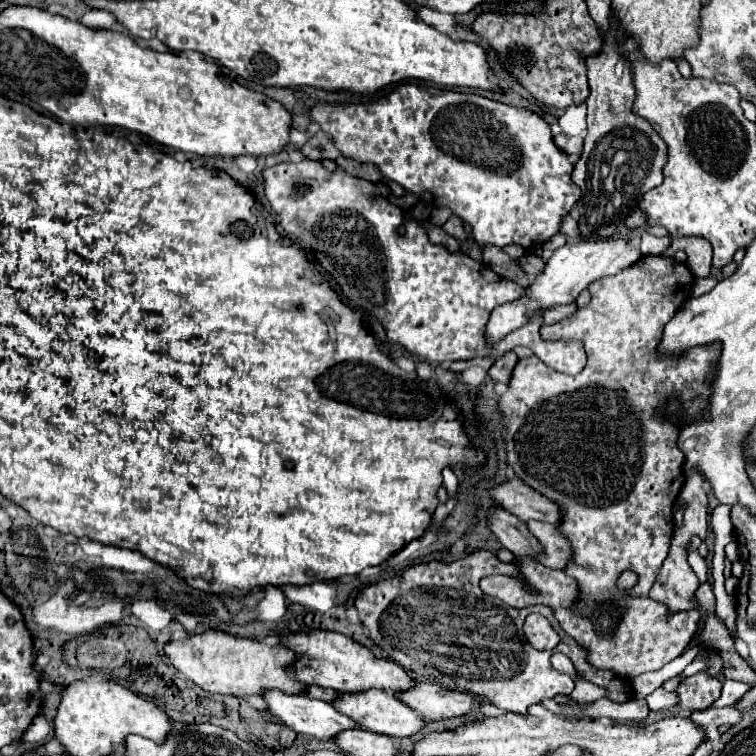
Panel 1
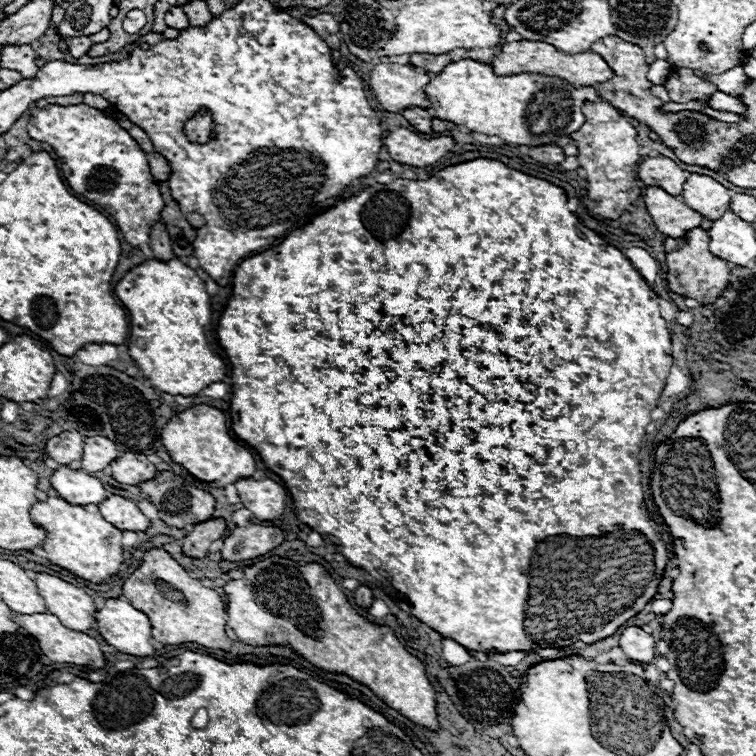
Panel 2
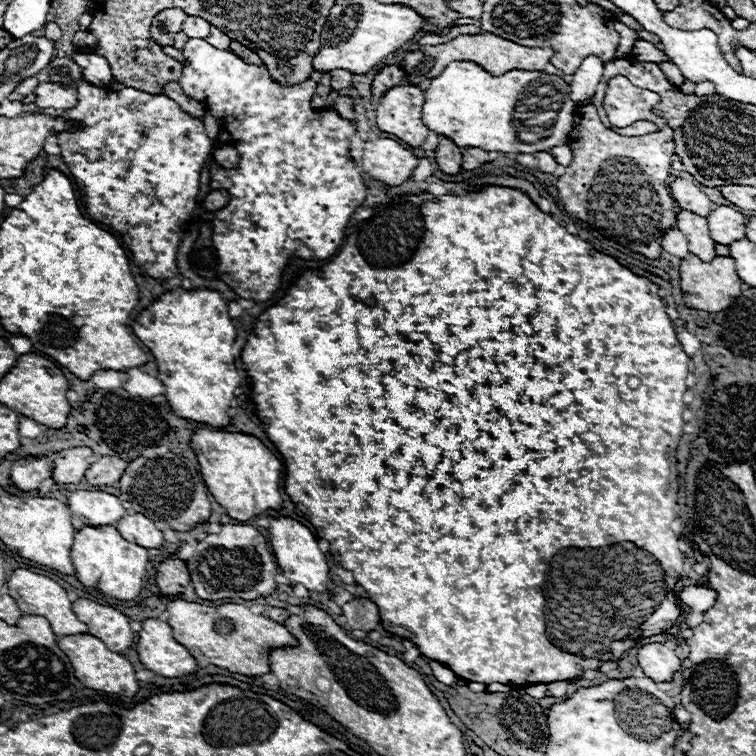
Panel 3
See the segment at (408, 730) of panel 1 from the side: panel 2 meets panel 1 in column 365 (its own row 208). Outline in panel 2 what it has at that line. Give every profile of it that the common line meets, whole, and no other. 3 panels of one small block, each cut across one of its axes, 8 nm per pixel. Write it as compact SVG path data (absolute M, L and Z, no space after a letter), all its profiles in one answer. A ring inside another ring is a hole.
M690 174L686 178L682 200L708 220L718 220L730 208L728 188L704 174Z

